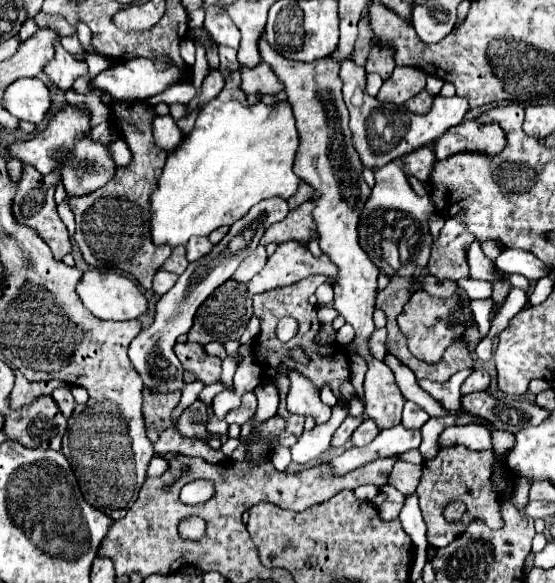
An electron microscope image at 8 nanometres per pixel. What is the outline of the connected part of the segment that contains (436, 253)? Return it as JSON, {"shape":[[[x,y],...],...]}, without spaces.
{"shape":[[[449,218],[441,228],[439,236],[431,244],[431,258],[427,270],[439,280],[463,280],[469,278],[467,248],[475,238],[459,224],[459,220]]]}

